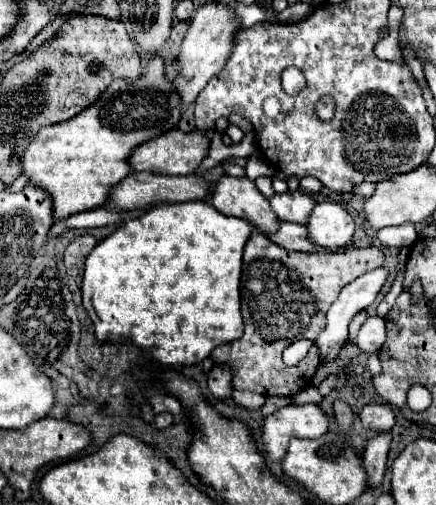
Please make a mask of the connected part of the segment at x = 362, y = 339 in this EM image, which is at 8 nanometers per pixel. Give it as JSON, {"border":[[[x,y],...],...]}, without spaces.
{"border":[[[367,317],[363,327],[355,337],[355,345],[365,353],[377,353],[385,343],[385,319],[381,317]]]}

